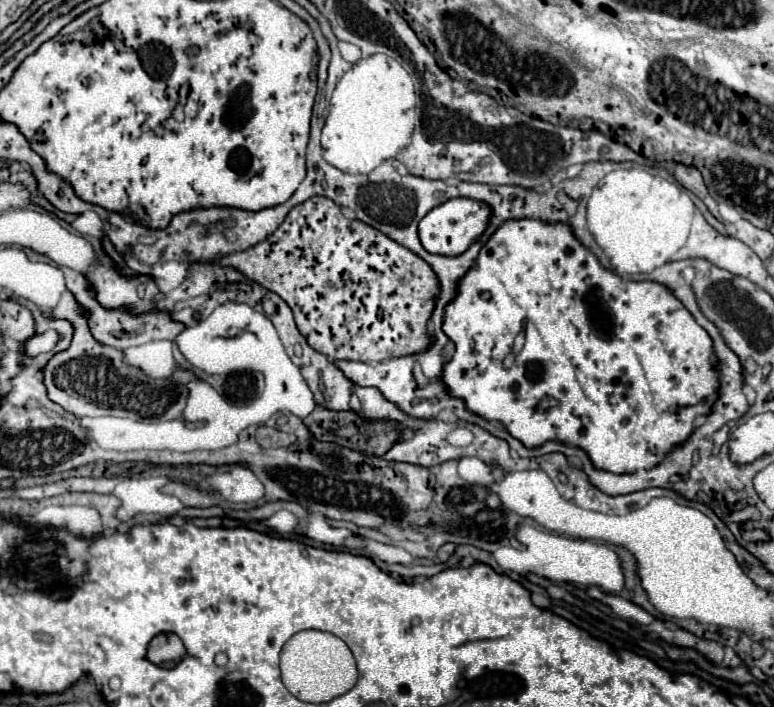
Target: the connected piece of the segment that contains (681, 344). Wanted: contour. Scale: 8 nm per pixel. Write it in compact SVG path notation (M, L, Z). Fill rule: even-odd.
M517 219L503 223L503 227L499 227L489 243L481 249L477 267L473 267L459 281L459 295L445 309L443 331L455 343L453 357L443 371L443 381L447 383L451 395L459 395L477 415L503 423L507 431L515 435L515 439L519 439L525 447L537 447L549 439L559 439L569 445L583 447L591 455L595 467L603 467L605 471L627 473L639 471L643 467L655 467L655 463L659 463L659 459L663 459L663 455L667 455L675 443L683 443L683 439L691 435L693 419L701 413L707 413L707 407L711 407L711 403L717 399L719 381L715 379L715 371L711 371L711 339L707 331L695 323L693 315L679 303L679 299L675 299L675 295L671 295L671 291L667 291L667 287L651 281L623 281L613 271L603 269L597 257L587 247L583 247L575 235L571 235L571 227L565 223L557 223L555 227L539 223L539 219ZM517 313L529 319L525 329L527 341L523 351L515 357L513 367L505 369L503 359L511 353L513 339L517 335Z

